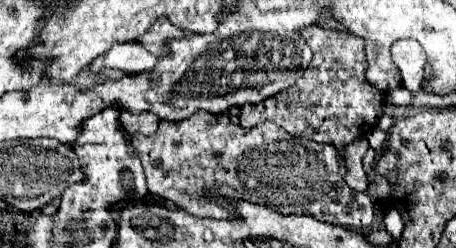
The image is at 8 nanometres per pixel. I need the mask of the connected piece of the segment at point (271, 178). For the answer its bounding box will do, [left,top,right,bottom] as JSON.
[131,112,373,228]

